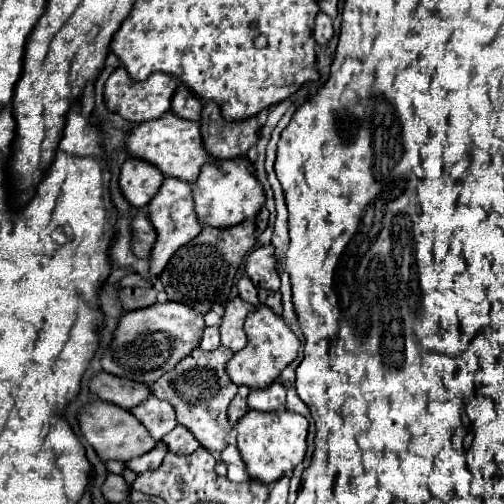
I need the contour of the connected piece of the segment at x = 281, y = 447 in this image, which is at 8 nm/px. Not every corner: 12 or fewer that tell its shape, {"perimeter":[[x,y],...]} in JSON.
{"perimeter":[[247,411],[235,425],[251,477],[271,483],[303,461],[307,419]]}

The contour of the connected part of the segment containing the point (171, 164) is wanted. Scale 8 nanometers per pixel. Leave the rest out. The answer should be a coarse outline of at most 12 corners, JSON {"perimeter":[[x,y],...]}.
{"perimeter":[[173,111],[137,125],[133,157],[193,185],[211,155]]}

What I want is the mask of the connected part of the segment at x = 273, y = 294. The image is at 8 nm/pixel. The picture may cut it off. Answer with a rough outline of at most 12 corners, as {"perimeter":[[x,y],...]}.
{"perimeter":[[259,289],[261,303],[283,311],[279,291]]}

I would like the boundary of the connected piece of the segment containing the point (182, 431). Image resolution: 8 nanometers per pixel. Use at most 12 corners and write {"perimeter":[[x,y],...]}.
{"perimeter":[[183,425],[165,435],[163,443],[175,451],[189,455],[199,441]]}

